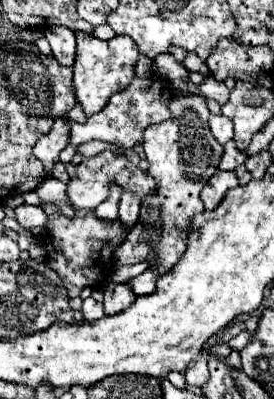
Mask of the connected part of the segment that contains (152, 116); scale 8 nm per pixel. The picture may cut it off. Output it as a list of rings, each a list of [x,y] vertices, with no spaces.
[[[152,73],[148,77],[134,77],[134,81],[130,81],[130,87],[126,87],[118,95],[112,95],[108,105],[104,107],[104,111],[88,117],[86,123],[68,121],[68,125],[72,129],[70,131],[70,143],[82,145],[82,143],[98,139],[98,141],[112,143],[116,147],[134,147],[134,145],[142,143],[142,135],[144,135],[144,129],[148,125],[162,123],[162,121],[170,119],[168,103],[174,97],[176,97],[176,91],[174,91],[172,83],[162,79],[160,75]]]

